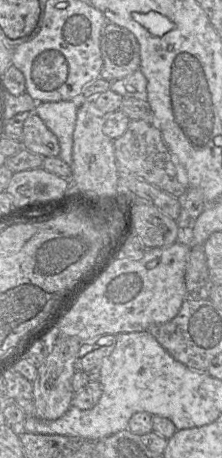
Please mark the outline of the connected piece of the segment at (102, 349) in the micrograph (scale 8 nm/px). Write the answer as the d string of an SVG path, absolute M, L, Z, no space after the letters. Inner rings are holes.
M102 335L96 339L81 340L77 358L75 360L75 371L89 372L100 367L103 360L114 350L116 344L115 335Z

